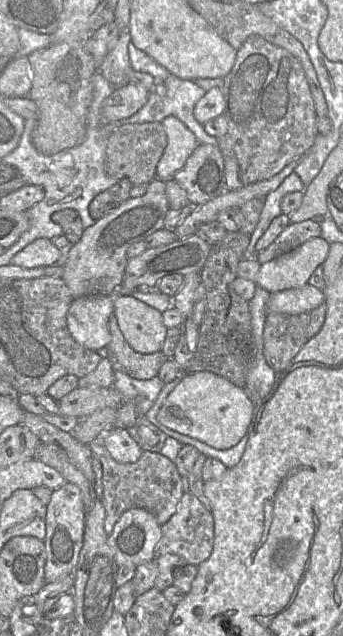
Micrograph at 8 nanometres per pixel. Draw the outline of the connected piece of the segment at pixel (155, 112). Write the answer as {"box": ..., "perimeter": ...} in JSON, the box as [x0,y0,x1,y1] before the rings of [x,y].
{"box":[107,74,217,146],"perimeter":[[[173,74],[163,80],[163,84],[167,88],[164,97],[151,91],[146,104],[137,113],[126,119],[107,123],[115,123],[117,128],[125,124],[162,122],[168,116],[175,116],[195,135],[199,145],[217,146],[217,138],[207,134],[193,114],[196,103],[207,91],[191,80],[181,79]]]}

